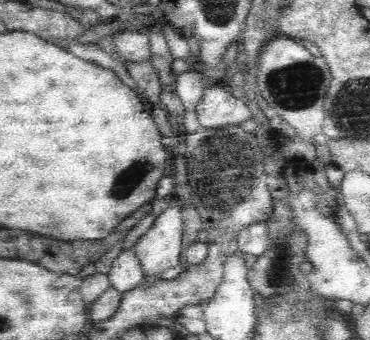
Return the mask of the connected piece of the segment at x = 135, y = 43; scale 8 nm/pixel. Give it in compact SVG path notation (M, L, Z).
M138 29L128 30L122 33L114 33L113 47L116 54L125 61L133 61L134 63L142 63L152 59L150 54L150 35L139 33Z

